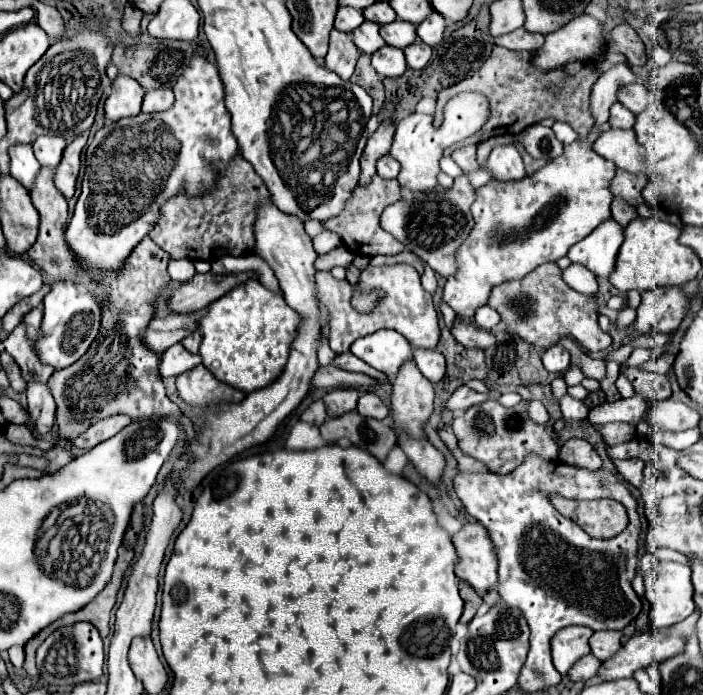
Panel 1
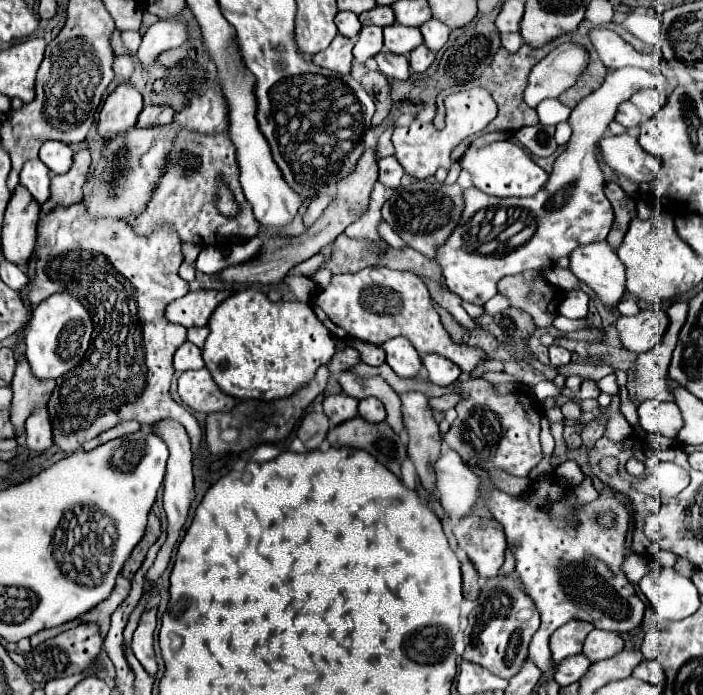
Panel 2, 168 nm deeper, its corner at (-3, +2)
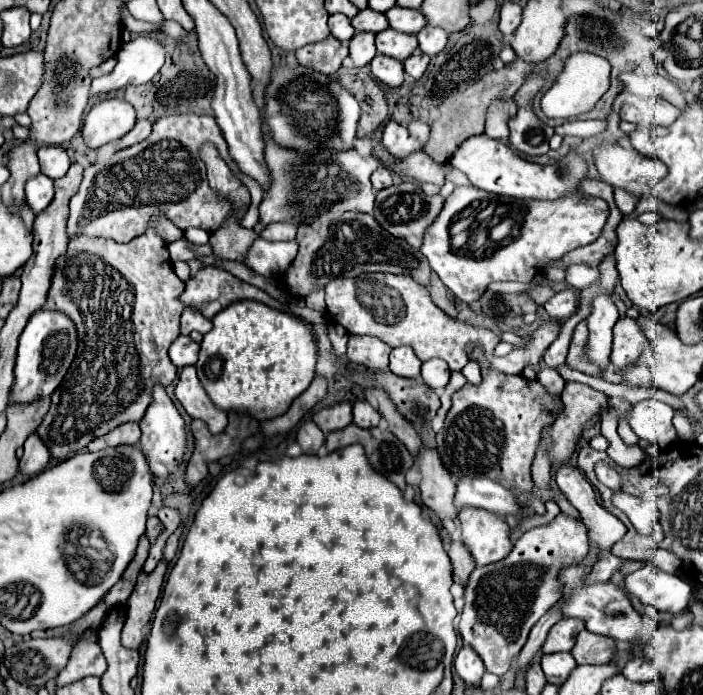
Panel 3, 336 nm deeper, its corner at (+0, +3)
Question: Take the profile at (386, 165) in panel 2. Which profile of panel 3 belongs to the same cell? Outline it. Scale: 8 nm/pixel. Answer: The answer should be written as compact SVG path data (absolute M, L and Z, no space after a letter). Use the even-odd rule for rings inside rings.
M376 169L376 171L372 173L370 181L372 181L372 187L380 191L380 189L392 185L392 173L390 173L388 169Z

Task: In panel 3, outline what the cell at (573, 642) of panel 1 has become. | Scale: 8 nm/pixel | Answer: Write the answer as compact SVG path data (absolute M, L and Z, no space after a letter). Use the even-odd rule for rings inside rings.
M560 619L548 633L544 645L542 645L542 653L558 653L558 651L570 651L574 647L576 635L584 629L584 621L582 619Z

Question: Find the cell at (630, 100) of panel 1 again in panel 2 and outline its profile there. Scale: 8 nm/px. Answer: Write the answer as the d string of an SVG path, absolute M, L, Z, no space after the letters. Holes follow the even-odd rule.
M641 90L641 92L635 94L631 100L639 104L639 108L643 110L645 116L653 116L653 114L657 114L657 112L661 110L661 106L665 104L665 92Z

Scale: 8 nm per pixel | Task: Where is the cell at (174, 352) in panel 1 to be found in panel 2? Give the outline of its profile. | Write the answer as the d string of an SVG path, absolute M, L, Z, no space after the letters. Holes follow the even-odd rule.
M185 342L177 348L175 358L173 358L173 368L175 372L185 372L185 370L201 370L205 366L201 358L201 350L193 346L191 342Z

